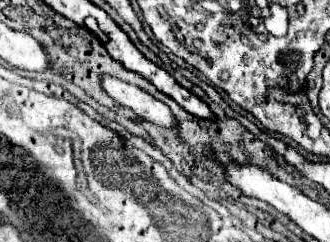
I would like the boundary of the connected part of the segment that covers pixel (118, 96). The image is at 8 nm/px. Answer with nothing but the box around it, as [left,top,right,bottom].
[103,76,179,128]

